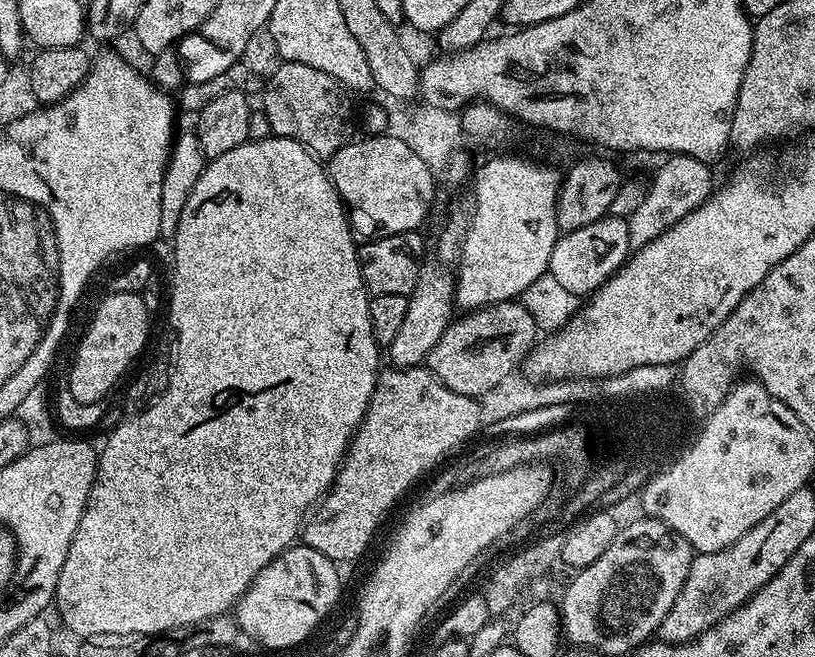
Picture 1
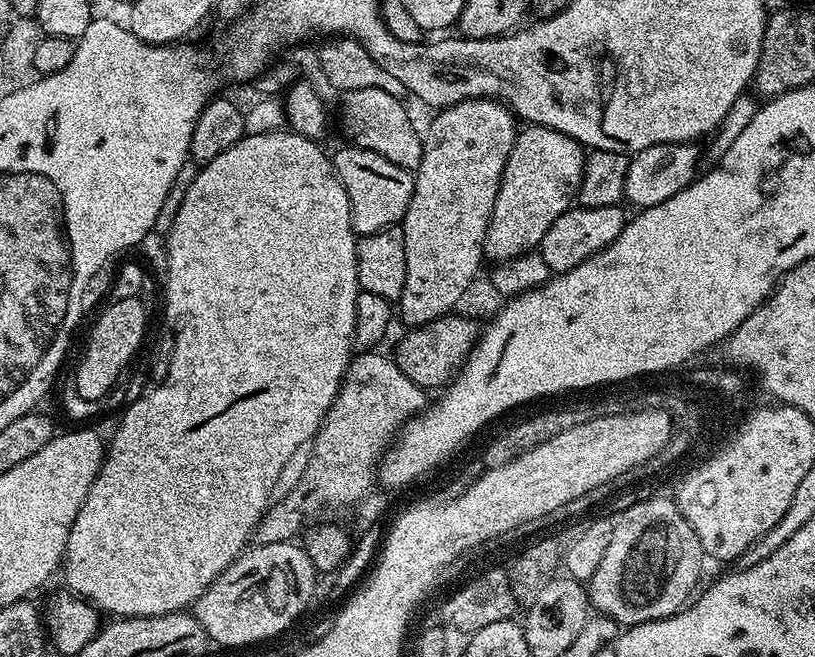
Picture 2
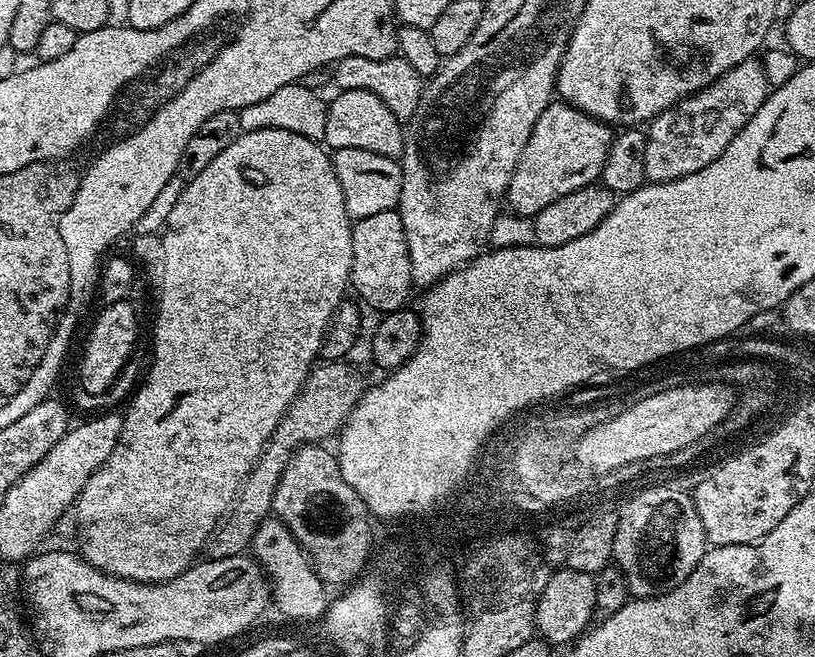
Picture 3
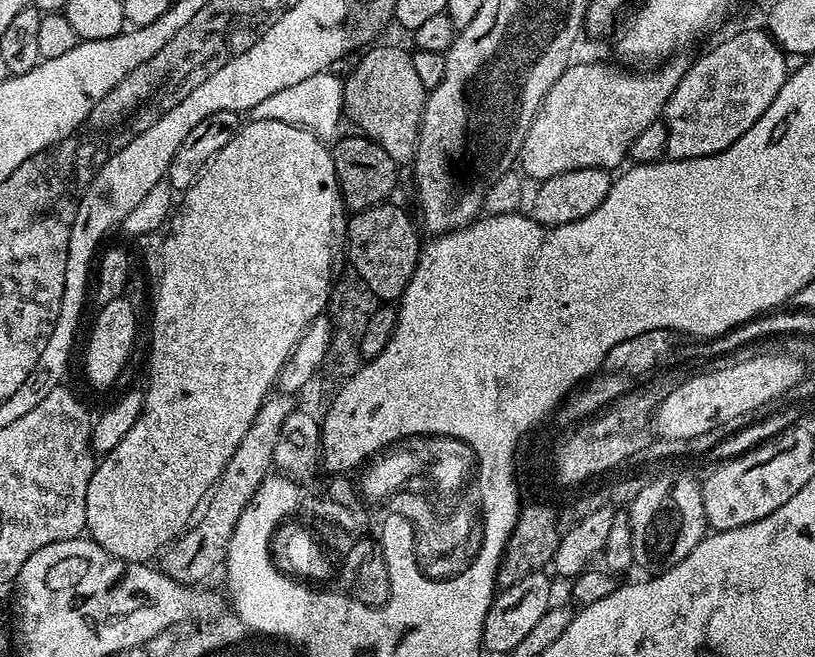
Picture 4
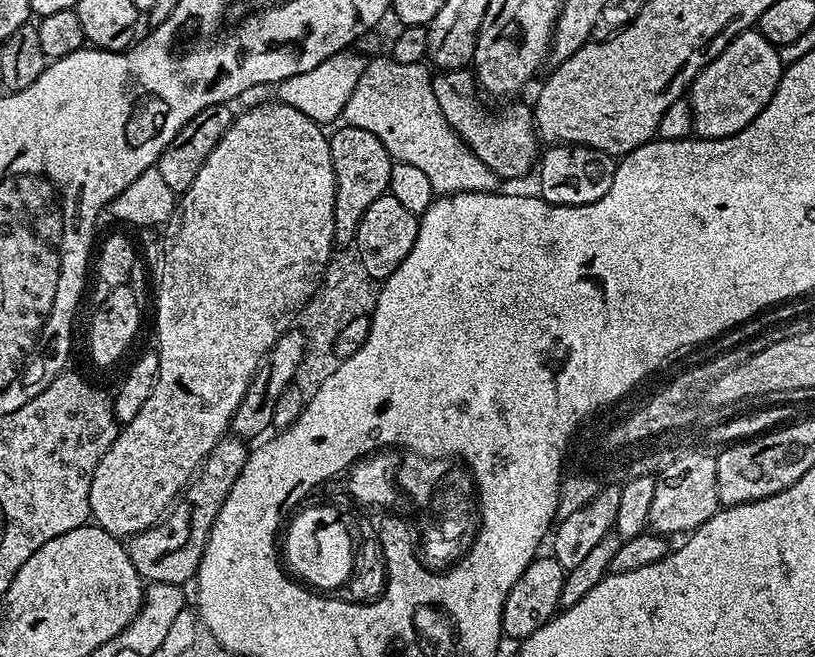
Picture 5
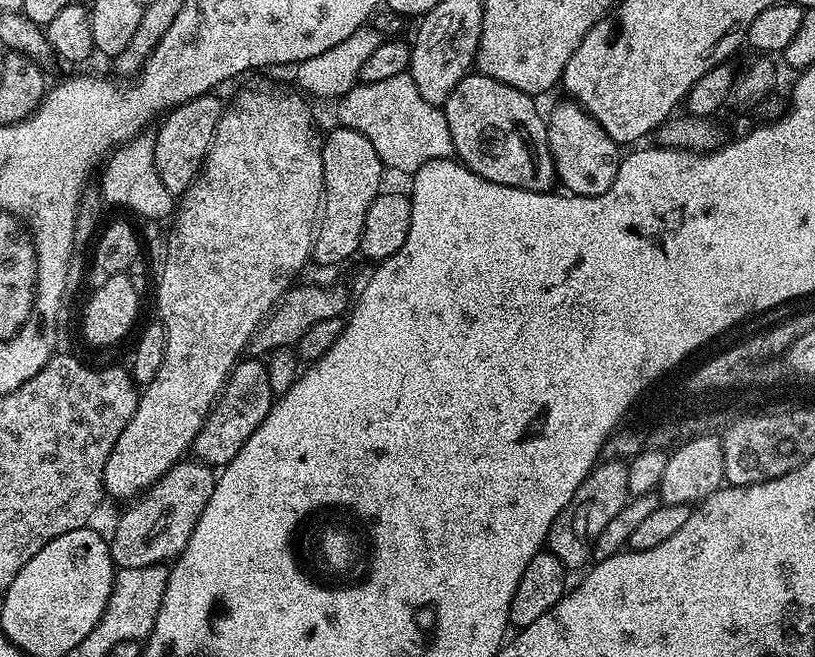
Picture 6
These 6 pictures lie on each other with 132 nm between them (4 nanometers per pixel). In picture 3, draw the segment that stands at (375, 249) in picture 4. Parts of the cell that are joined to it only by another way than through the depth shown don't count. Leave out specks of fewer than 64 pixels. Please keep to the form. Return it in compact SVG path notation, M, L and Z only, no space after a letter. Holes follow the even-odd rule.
M382 210L382 214L370 214L370 218L353 223L350 284L354 292L356 288L355 295L369 309L381 314L396 312L409 303L408 291L414 288L410 270L410 246L406 246L406 230L402 230L399 211Z

